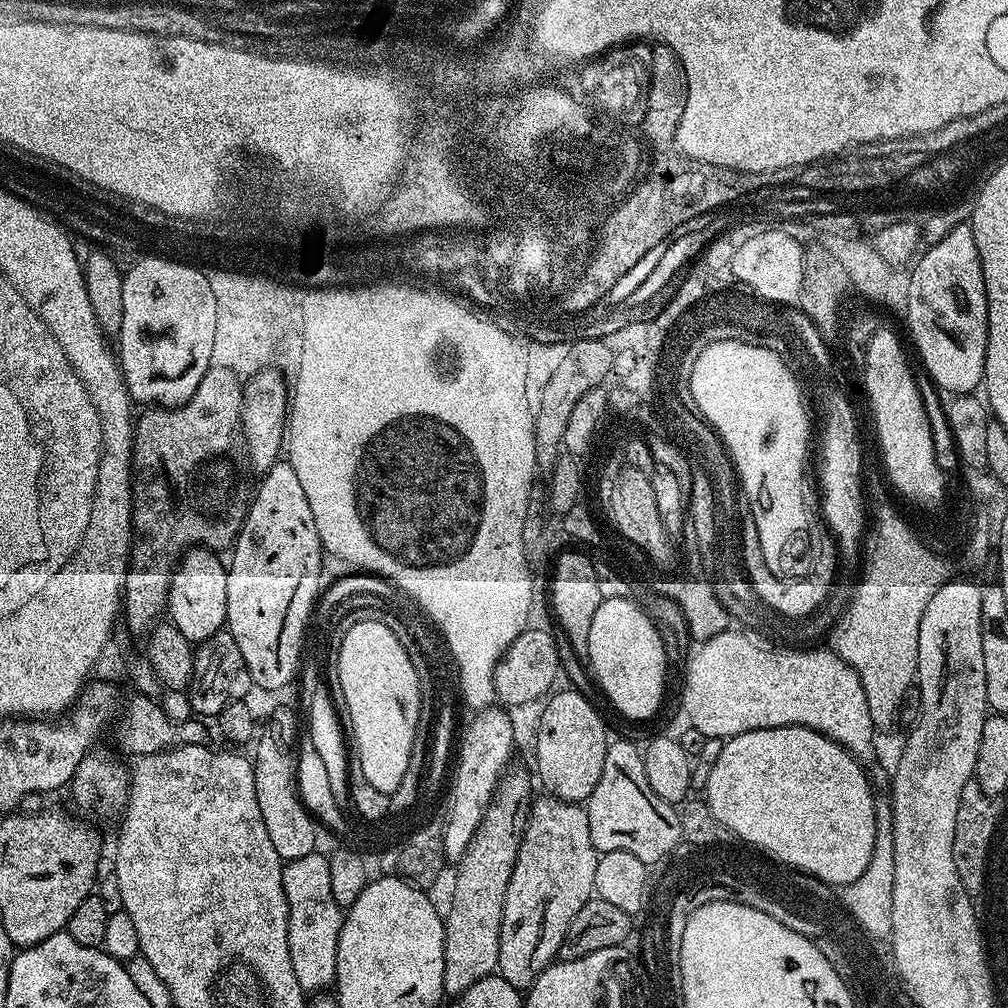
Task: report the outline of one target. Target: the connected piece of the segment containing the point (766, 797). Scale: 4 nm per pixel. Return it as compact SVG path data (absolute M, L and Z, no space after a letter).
M797 724L781 728L759 728L737 736L729 736L724 740L722 754L718 754L718 762L714 762L714 770L710 770L708 775L706 799L710 810L714 810L714 818L718 818L718 822L722 822L737 841L741 841L769 857L775 858L774 856L777 856L780 859L777 861L781 865L798 868L801 872L808 872L829 886L843 886L862 878L862 870L866 870L866 866L870 866L870 858L874 854L878 797L872 793L872 784L868 781L864 768L865 765L857 760L851 752L846 751L841 744L834 742L828 736L823 736L821 732L814 731L813 728L803 728Z

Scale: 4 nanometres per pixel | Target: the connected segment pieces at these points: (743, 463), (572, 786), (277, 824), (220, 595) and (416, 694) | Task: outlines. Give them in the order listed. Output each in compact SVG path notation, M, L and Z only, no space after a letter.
M723 340L707 345L698 355L696 376L692 376L691 384L692 388L696 388L696 400L700 400L700 408L704 408L704 412L708 412L708 416L712 416L712 420L716 420L716 428L720 428L720 432L724 432L724 436L728 436L728 444L732 444L732 452L736 452L736 460L740 460L740 485L744 488L749 503L756 508L754 526L757 528L758 542L761 543L762 558L765 560L766 566L778 577L794 575L795 572L806 570L806 562L804 561L806 546L812 544L808 508L804 505L804 459L808 456L808 417L810 416L801 406L800 401L794 398L794 395L797 394L797 383L794 382L791 370L786 366L786 362L782 362L782 358L778 358L778 354L774 354L774 350L766 350L762 346L754 346L737 340Z
M561 690L553 691L551 693L551 695L549 695L547 697L546 703L543 705L543 707L545 706L545 708L542 709L541 712L540 712L540 725L538 725L537 728L536 728L536 772L537 773L535 772L535 775L538 777L538 780L539 780L538 775L540 775L540 780L541 780L542 783L544 783L543 791L545 793L547 793L547 795L555 796L556 799L558 799L558 800L569 800L571 802L571 804L580 804L581 802L587 801L588 796L594 790L594 786L598 786L598 778L602 778L602 762L606 762L606 750L608 749L608 746L609 746L609 743L610 743L610 735L608 736L608 728L607 728L606 725L604 725L604 720L603 720L602 717L600 717L599 710L596 709L595 706L592 705L591 702L588 701L586 697L584 697L585 693L583 691L580 691L580 690L567 690L568 692L560 692L560 691Z
M277 707L263 721L262 731L255 741L256 756L254 755L252 766L254 790L258 798L258 810L262 810L262 822L266 822L266 830L270 833L270 842L274 842L274 850L278 850L280 859L285 862L306 858L306 854L317 851L318 848L317 821L304 808L296 787L297 736L295 714L288 708Z
M189 548L180 557L180 563L172 573L166 616L170 623L178 630L182 630L184 637L196 646L221 631L228 618L226 608L228 569L225 561L220 561L216 556L219 555L211 548Z
M383 619L361 622L347 631L338 654L337 672L340 675L339 695L344 696L348 707L348 720L352 723L350 736L356 739L354 755L362 762L362 774L370 781L370 786L389 794L398 790L402 778L410 766L411 748L414 744L415 728L420 712L420 688L418 674L411 665L402 644Z

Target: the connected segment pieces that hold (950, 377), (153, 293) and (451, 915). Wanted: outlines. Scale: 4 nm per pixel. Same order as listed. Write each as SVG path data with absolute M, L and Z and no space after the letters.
M961 223L949 231L942 240L927 247L913 263L906 282L905 323L927 370L943 393L967 395L981 387L985 372L986 346L988 345L988 299L977 242L969 223Z
M144 256L128 269L123 273L122 320L118 333L121 374L131 399L137 405L175 408L177 404L185 404L194 390L198 390L198 382L202 382L210 368L216 326L210 285L196 274L191 263L179 264L164 256Z
M508 794L492 795L486 814L470 842L468 852L461 856L456 868L456 881L452 884L452 905L444 916L444 994L445 997L460 996L474 982L493 975L497 971L498 946L502 930L502 906L506 902L506 886L510 886L510 874L514 870L514 862L518 858L518 850L524 836L514 836L512 830L512 798Z

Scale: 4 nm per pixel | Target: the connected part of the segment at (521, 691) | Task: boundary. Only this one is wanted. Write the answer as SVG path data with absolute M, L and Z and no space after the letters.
M529 626L522 634L518 634L518 638L514 638L514 642L504 651L496 664L492 675L496 700L509 709L532 704L535 700L543 701L557 687L556 679L561 679L561 676L555 635L551 631L548 633L544 628Z

